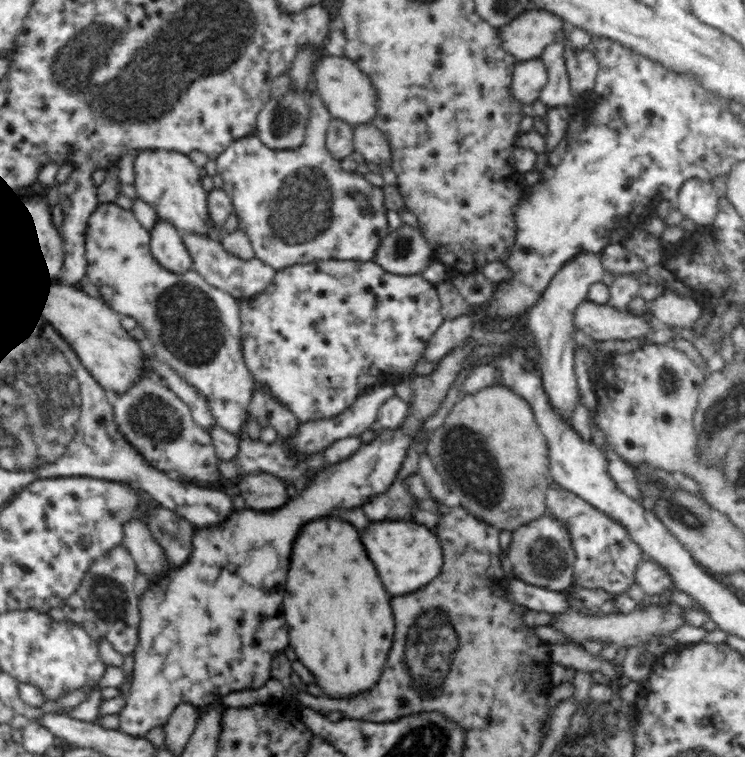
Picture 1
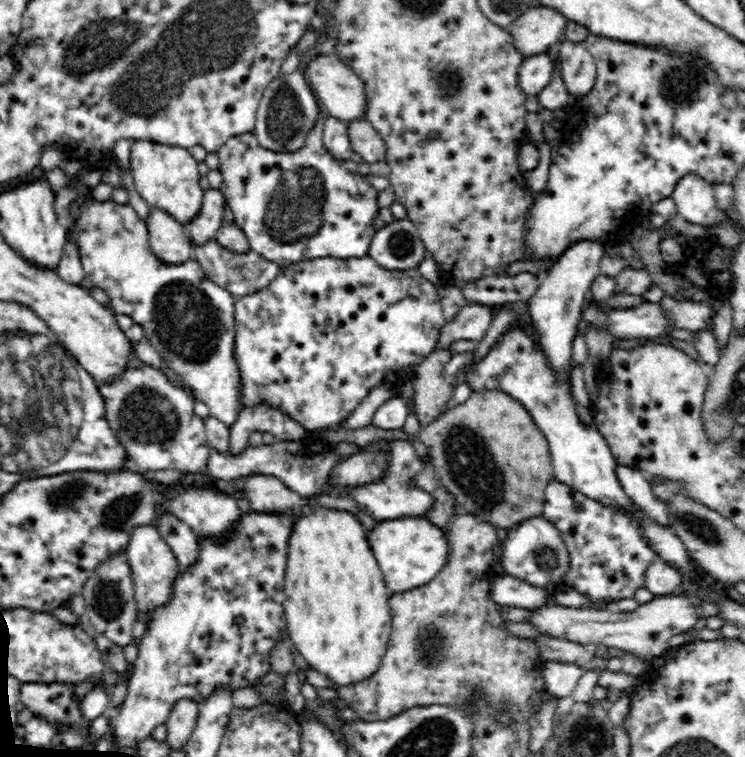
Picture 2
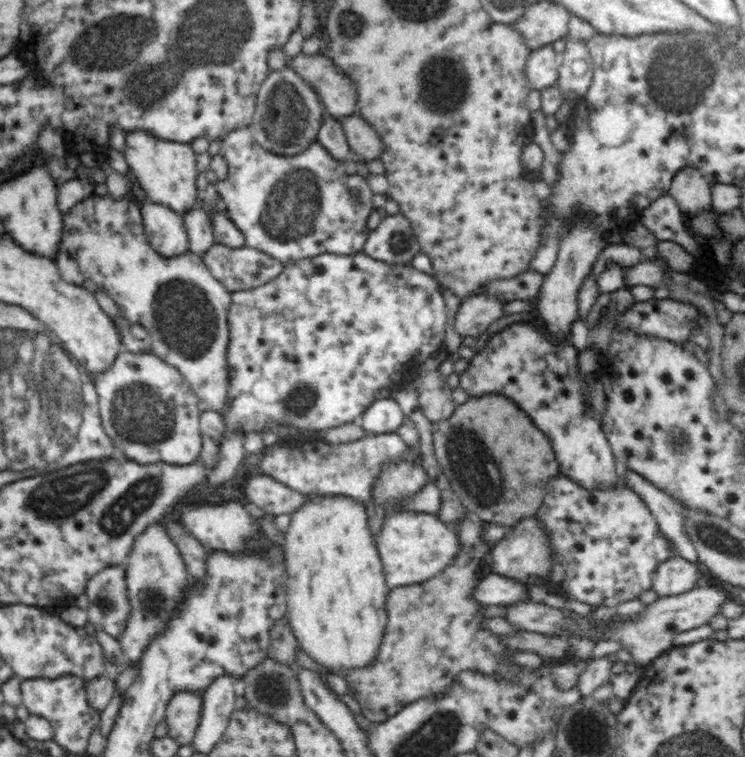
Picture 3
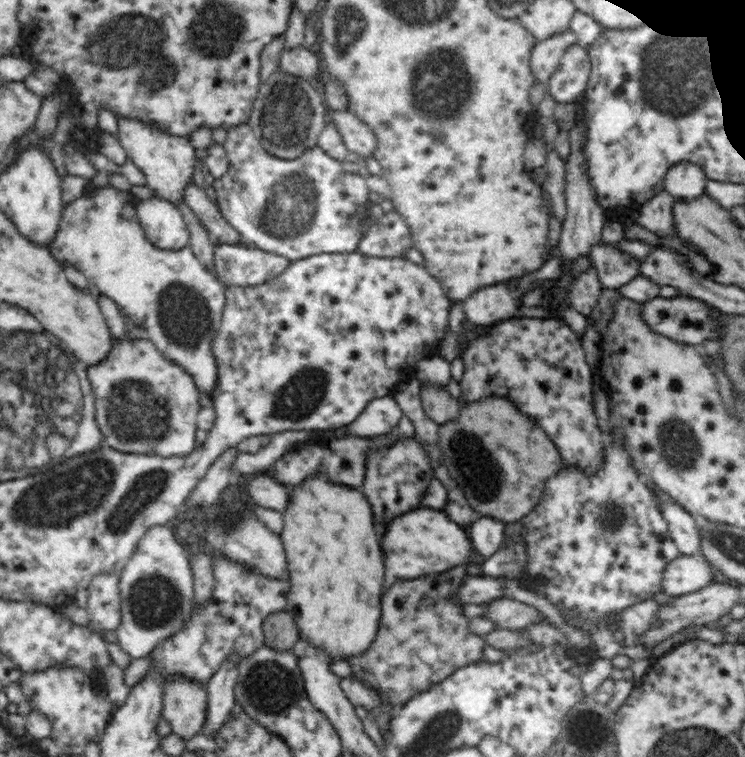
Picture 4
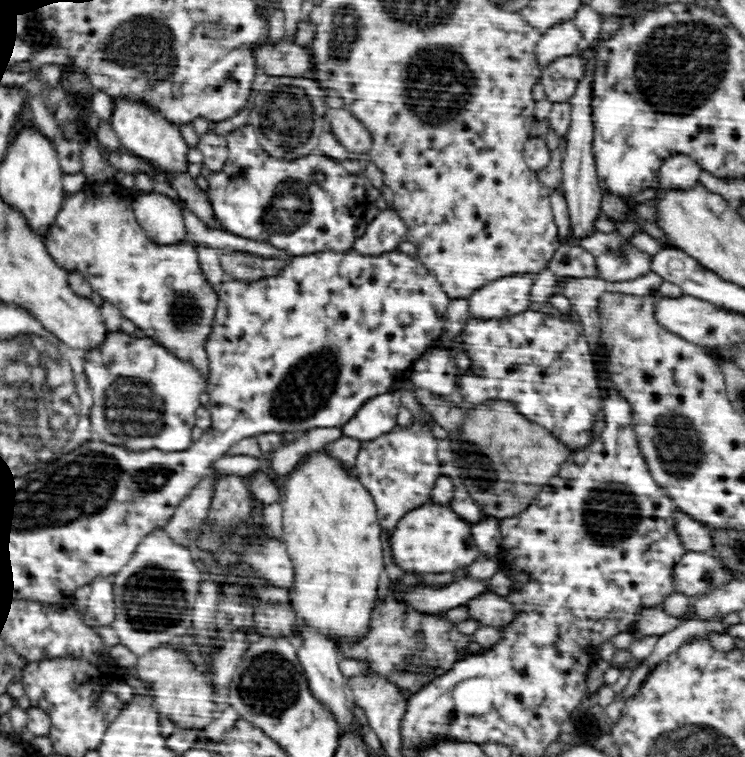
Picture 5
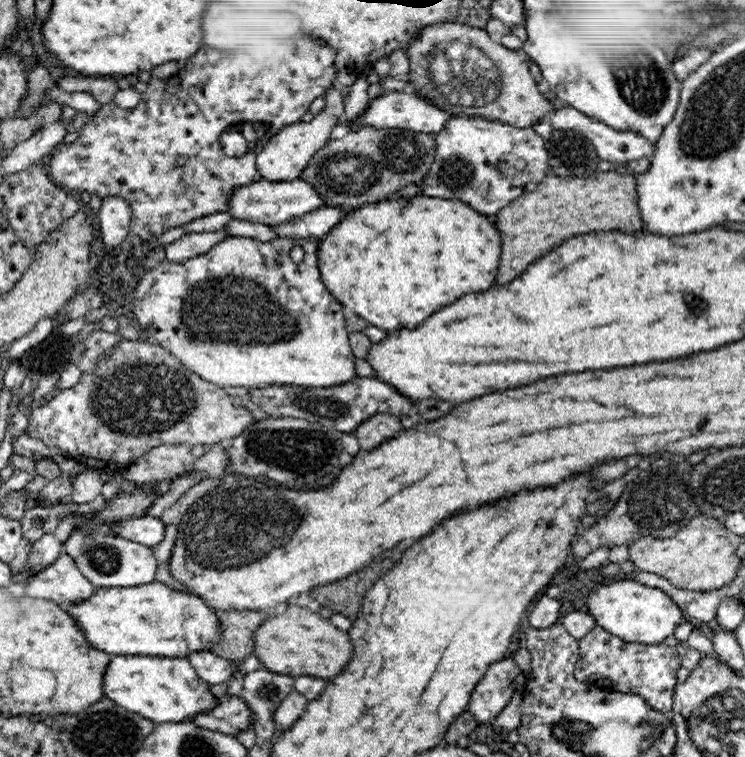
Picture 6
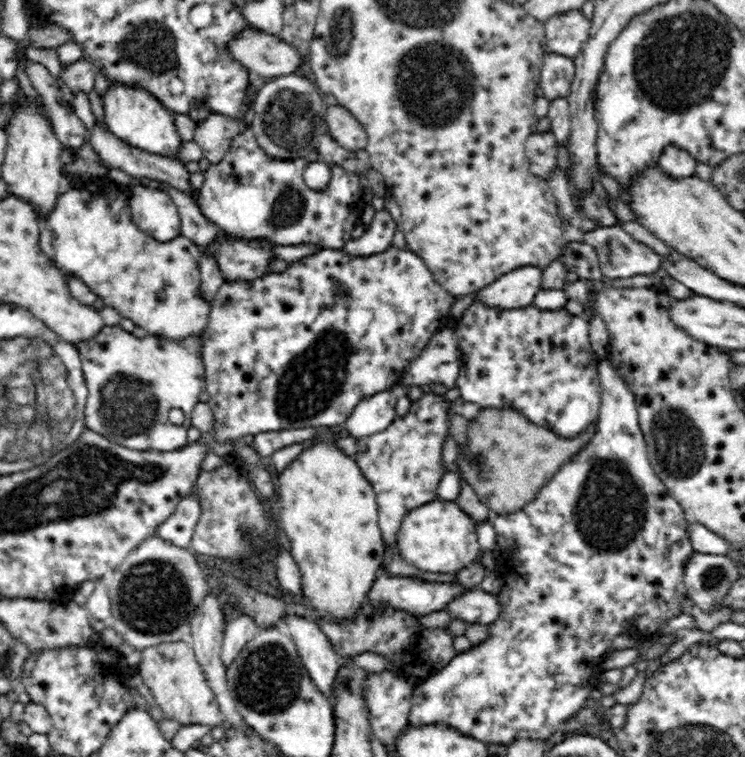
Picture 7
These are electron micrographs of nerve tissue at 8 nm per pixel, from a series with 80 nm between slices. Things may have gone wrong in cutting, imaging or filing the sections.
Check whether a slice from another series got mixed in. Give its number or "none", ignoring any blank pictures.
6

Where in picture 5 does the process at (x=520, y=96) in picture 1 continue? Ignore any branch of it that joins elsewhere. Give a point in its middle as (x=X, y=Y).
(x=564, y=39)

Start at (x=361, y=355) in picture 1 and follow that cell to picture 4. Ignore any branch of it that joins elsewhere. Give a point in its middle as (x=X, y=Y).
(x=308, y=351)

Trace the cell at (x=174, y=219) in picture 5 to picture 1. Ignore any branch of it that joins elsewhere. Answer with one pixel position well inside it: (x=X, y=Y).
(x=167, y=244)

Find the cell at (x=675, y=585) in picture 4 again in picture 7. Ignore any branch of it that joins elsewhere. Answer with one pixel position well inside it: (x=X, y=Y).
(x=707, y=578)

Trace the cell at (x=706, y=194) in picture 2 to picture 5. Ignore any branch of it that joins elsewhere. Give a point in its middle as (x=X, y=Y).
(x=679, y=172)

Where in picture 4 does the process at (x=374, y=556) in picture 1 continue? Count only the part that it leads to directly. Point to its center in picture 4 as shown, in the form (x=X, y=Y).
(x=424, y=541)

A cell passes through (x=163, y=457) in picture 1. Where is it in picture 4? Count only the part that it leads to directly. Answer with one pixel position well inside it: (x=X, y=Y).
(x=145, y=405)

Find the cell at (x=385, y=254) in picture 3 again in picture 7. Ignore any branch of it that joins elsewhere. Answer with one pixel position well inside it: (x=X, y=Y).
(x=379, y=236)

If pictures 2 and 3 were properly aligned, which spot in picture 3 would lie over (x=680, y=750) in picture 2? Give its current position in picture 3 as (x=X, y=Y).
(x=680, y=750)

